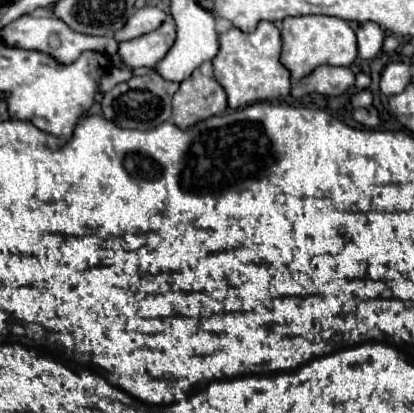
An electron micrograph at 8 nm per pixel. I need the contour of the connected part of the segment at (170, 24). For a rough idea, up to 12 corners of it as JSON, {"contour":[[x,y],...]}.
{"contour":[[168,16],[160,28],[120,42],[130,68],[156,66],[176,40]]}

